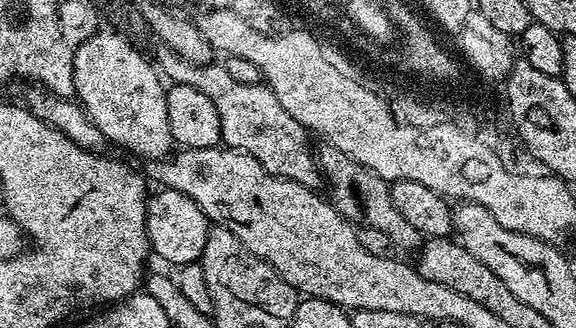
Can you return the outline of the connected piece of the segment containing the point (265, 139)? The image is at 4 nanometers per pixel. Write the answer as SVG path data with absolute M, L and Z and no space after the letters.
M164 47L161 50L158 69L169 82L198 87L202 95L210 95L218 107L222 123L220 139L227 148L254 155L254 159L258 159L258 163L262 163L276 177L285 177L287 181L297 181L309 187L319 186L322 173L314 149L312 153L312 145L308 142L309 130L300 125L298 119L294 119L294 115L282 107L282 103L278 103L267 84L240 83L228 73L227 64L195 65L182 59L173 49Z

